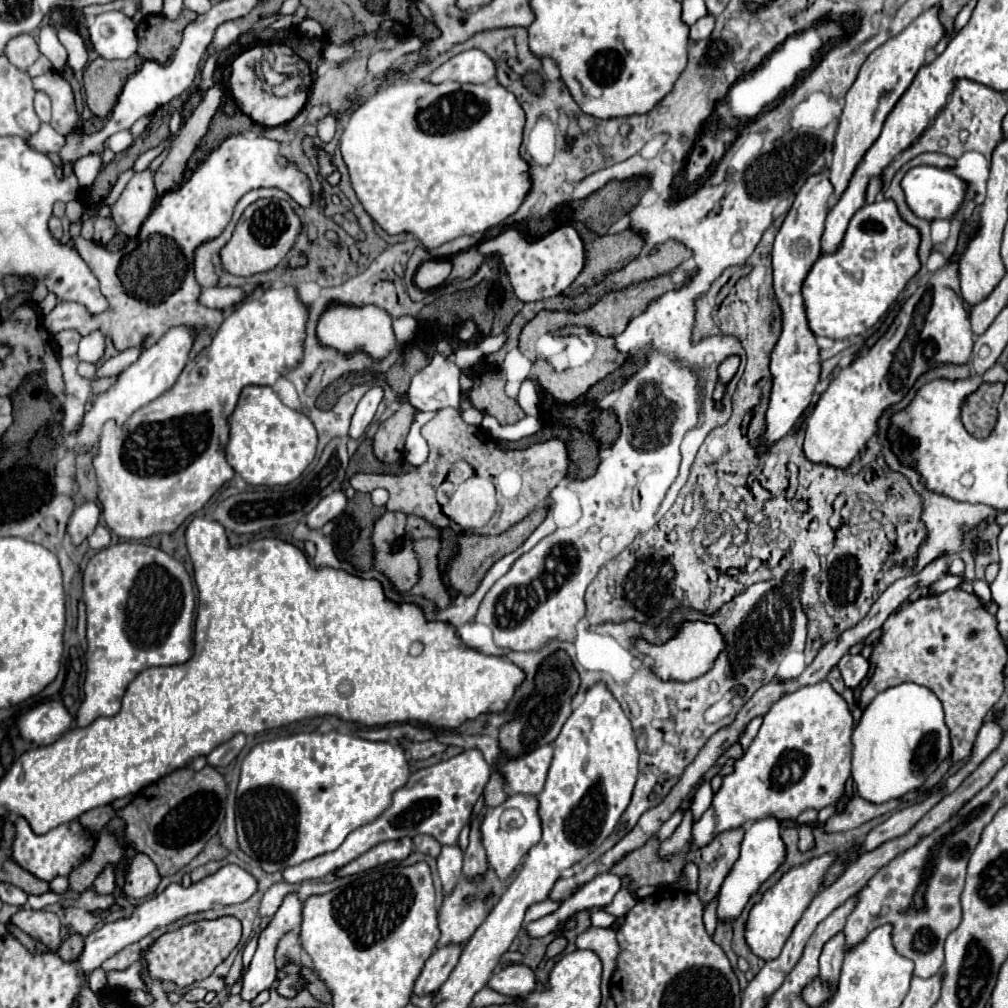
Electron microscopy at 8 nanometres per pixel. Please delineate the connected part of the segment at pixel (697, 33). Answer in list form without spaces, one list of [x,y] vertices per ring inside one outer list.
[[[706,15],[702,19],[698,19],[692,27],[690,27],[690,39],[692,41],[700,41],[700,39],[706,39],[714,29],[714,17],[712,15]]]

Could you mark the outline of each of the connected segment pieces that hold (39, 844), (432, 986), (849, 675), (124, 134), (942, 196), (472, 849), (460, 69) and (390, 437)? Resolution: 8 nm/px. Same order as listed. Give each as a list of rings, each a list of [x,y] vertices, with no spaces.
[[[16,817],[14,825],[16,825],[16,837],[12,841],[12,859],[22,869],[26,869],[34,877],[48,881],[48,883],[60,875],[68,877],[74,867],[78,867],[80,863],[90,859],[90,855],[96,847],[96,837],[90,835],[90,831],[82,831],[82,823],[78,823],[78,819],[52,829],[45,835],[36,835],[30,829],[30,825],[26,823],[26,819],[22,819],[22,817]]]
[[[448,945],[442,949],[436,949],[430,959],[426,961],[416,985],[414,985],[414,995],[428,995],[430,991],[438,991],[442,983],[448,979],[452,969],[458,963],[460,957],[460,947]]]
[[[844,655],[840,659],[838,667],[840,667],[842,679],[848,687],[858,687],[866,679],[866,673],[870,671],[870,663],[862,655]]]
[[[120,131],[120,133],[114,133],[110,135],[106,141],[104,141],[104,149],[110,149],[112,153],[120,153],[124,149],[128,149],[132,145],[132,135],[130,131]]]
[[[914,167],[906,173],[902,179],[902,189],[906,195],[908,207],[922,219],[934,221],[934,219],[950,219],[954,217],[966,197],[966,183],[950,169],[940,167]]]
[[[476,817],[472,821],[472,831],[470,831],[470,845],[464,853],[464,875],[468,879],[474,879],[482,873],[488,871],[488,863],[486,863],[486,853],[484,847],[480,843],[480,819]]]
[[[468,49],[444,65],[440,65],[432,77],[430,83],[442,83],[442,81],[460,81],[460,83],[488,83],[496,77],[496,63],[478,49]]]
[[[404,403],[390,419],[380,423],[374,435],[374,453],[380,461],[392,463],[404,455],[404,443],[414,415],[414,407],[410,407],[410,403]]]

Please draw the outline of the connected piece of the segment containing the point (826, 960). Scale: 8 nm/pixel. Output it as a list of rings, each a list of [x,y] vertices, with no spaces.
[[[834,935],[822,949],[820,955],[820,977],[828,983],[836,983],[844,959],[844,935]]]

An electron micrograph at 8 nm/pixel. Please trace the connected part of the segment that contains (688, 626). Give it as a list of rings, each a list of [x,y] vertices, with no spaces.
[[[682,621],[678,635],[674,635],[662,645],[654,645],[644,637],[634,639],[634,651],[642,657],[648,657],[650,669],[654,675],[658,675],[662,681],[692,681],[710,671],[714,665],[714,659],[722,653],[722,647],[726,647],[726,639],[722,639],[722,631],[714,627],[714,623],[708,621]]]

